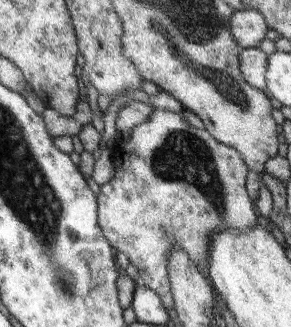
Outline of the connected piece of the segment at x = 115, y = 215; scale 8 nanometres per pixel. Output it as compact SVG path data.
M153 109L146 121L132 127L126 141L115 141L114 145L118 148L118 153L112 157L114 175L99 186L97 224L110 247L124 253L134 265L138 283L151 289L167 311L174 307L166 271L172 246L182 248L190 262L204 272L212 232L218 228L246 230L257 223L258 215L245 190L248 169L234 148L218 143L205 129L195 128L180 114L166 110Z

